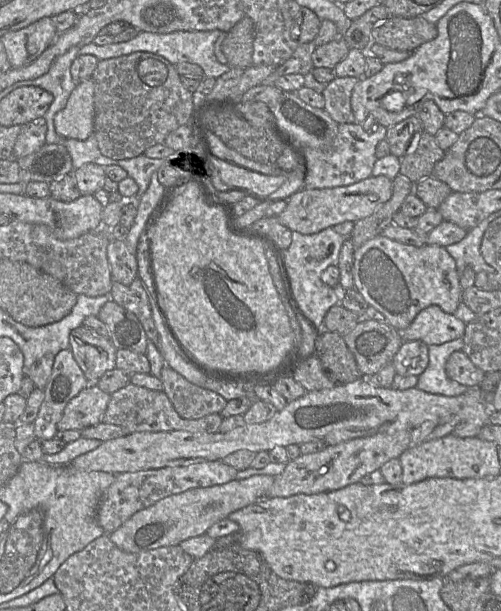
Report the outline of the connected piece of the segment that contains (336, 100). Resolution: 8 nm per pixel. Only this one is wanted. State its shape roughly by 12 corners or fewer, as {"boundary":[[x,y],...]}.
{"boundary":[[336,77],[322,95],[338,124],[355,122],[352,91],[360,78]]}

